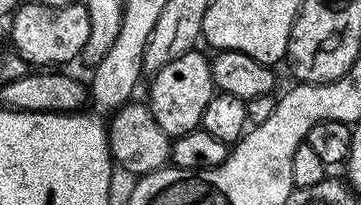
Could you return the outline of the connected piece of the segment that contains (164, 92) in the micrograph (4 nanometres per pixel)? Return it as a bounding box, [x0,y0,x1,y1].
[147,50,215,138]

